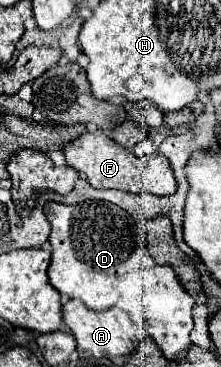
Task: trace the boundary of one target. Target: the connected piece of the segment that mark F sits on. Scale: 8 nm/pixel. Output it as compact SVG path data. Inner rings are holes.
M90 131L80 135L66 145L66 163L76 171L84 173L92 187L96 189L120 189L132 193L154 193L154 195L172 195L176 191L176 179L166 157L136 157L130 149L120 147L116 141L108 139L102 131Z

